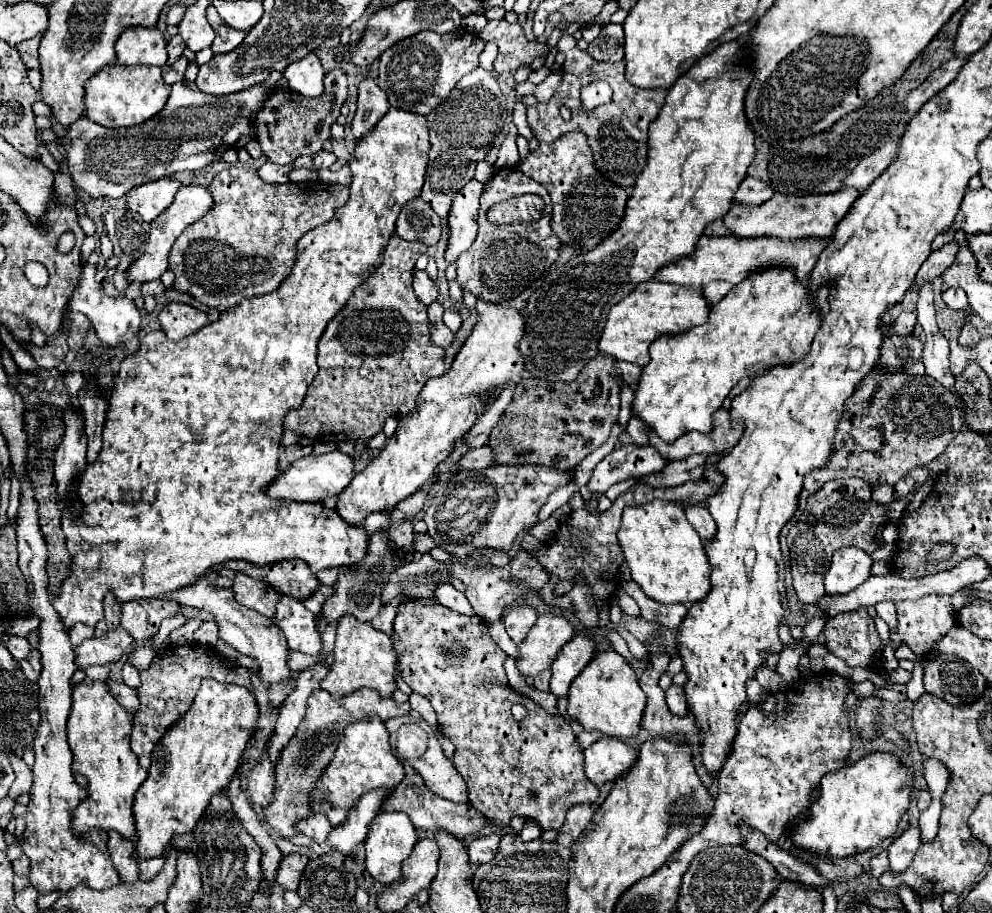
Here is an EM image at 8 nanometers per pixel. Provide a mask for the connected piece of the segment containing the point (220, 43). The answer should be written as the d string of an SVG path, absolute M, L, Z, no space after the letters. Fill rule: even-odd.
M214 5L208 7L206 17L208 17L208 21L212 23L212 29L216 31L216 39L214 39L214 43L212 43L212 51L214 51L214 53L228 53L228 51L232 51L234 47L238 47L238 45L242 43L242 39L246 37L244 31L238 31L238 29L228 27L228 25L220 19L220 15L218 15L218 11L216 11Z

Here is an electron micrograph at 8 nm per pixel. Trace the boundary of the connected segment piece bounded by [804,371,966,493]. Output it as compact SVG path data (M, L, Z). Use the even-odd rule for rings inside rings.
M870 371L846 401L830 459L824 467L804 477L804 489L816 493L826 481L844 477L860 477L868 485L894 485L910 469L934 461L962 427L966 423L958 395L934 383L930 375L882 375L882 371Z

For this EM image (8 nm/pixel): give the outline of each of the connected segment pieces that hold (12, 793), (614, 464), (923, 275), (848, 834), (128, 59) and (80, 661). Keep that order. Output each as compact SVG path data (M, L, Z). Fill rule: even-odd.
M10 755L10 763L12 763L12 769L16 773L16 783L10 787L8 797L12 801L16 801L22 793L30 791L30 787L32 787L32 769L24 763L24 759L18 759L18 755Z
M622 445L598 463L588 483L588 489L592 493L606 493L618 481L658 473L664 469L666 463L668 459L662 457L652 445Z
M952 241L948 245L944 245L942 249L936 249L928 255L928 259L922 263L918 275L916 275L916 289L926 283L926 279L934 279L934 277L940 277L956 259L956 253L958 253L958 241Z
M872 753L854 765L842 767L842 771L824 775L820 797L792 833L794 847L816 857L842 859L880 845L894 835L900 817L908 809L912 779L914 771L890 753Z
M130 27L116 43L116 55L120 65L158 65L164 67L168 61L166 39L154 27Z
M122 627L118 631L108 631L104 637L86 639L82 645L74 647L74 663L80 669L86 669L90 665L112 665L118 663L120 657L128 651L128 647L134 643L130 633Z

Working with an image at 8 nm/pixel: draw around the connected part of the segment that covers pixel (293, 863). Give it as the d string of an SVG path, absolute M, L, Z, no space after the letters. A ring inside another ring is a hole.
M292 853L292 855L286 855L278 867L278 875L276 875L276 881L284 887L284 889L296 889L298 887L298 881L300 881L300 875L302 875L302 869L306 867L308 863L308 857L306 855L300 855L300 853Z

